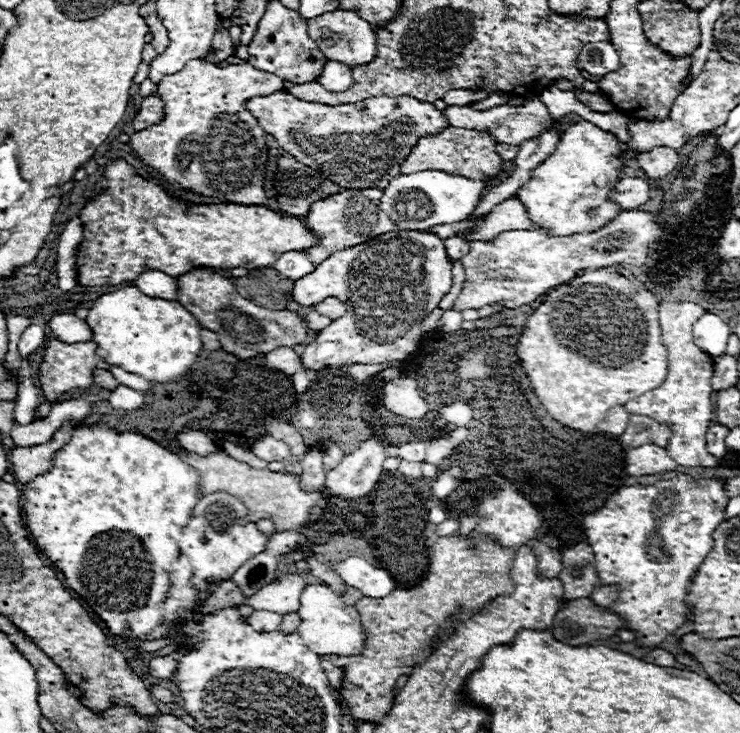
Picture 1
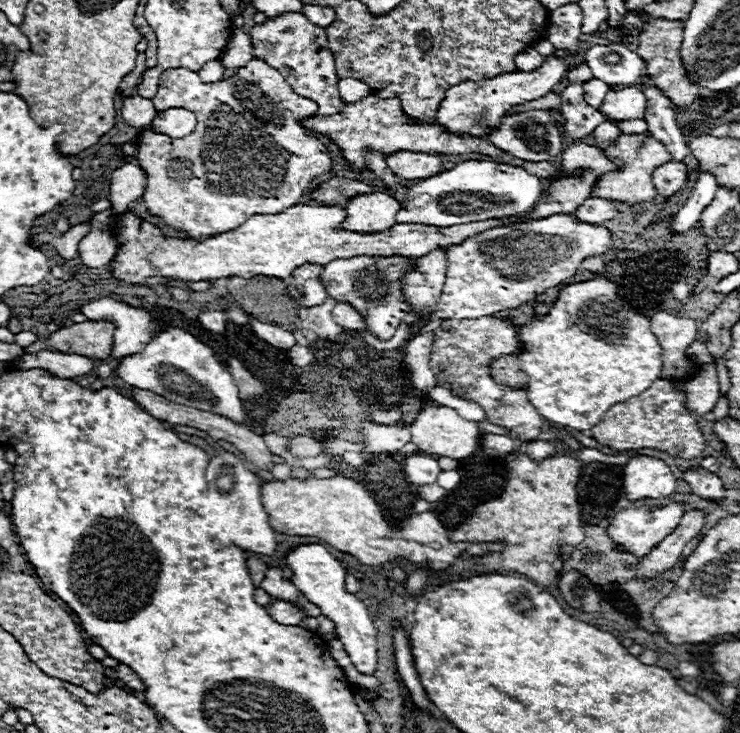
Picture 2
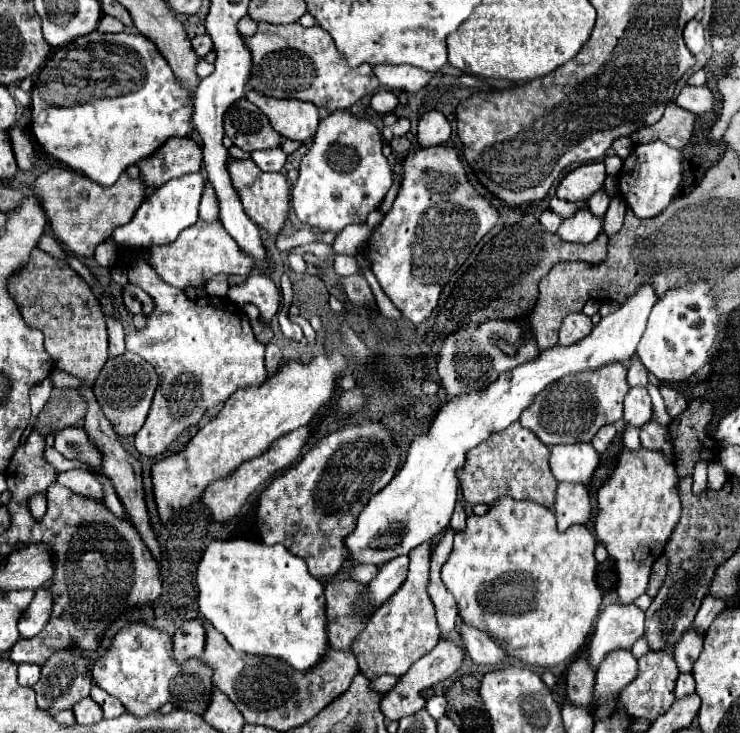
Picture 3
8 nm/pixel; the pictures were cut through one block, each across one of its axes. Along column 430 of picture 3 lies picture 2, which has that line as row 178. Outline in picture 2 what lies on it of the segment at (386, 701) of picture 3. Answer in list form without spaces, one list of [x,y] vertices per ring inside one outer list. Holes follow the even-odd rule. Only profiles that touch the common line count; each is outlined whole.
[[[666,162],[654,170],[652,184],[660,196],[674,196],[686,182],[686,164],[684,162]]]

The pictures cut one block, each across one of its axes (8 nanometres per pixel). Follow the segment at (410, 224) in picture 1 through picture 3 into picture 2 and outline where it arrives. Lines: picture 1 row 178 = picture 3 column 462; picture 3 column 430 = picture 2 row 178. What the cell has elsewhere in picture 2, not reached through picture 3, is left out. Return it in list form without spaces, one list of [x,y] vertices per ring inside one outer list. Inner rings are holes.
[[[466,160],[446,172],[428,176],[408,186],[406,202],[398,210],[400,224],[458,226],[488,218],[514,216],[530,210],[542,194],[542,180],[524,168],[500,164],[496,160]]]

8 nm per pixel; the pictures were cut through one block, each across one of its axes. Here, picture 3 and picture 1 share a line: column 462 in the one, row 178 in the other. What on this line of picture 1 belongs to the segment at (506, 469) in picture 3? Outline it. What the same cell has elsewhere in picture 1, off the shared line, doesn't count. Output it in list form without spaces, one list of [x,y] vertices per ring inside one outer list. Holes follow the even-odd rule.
[[[448,126],[438,134],[426,134],[426,136],[418,138],[418,144],[412,148],[408,158],[402,162],[400,172],[412,174],[418,170],[446,170],[448,174],[458,174],[458,176],[464,176],[470,180],[480,180],[484,184],[490,184],[504,170],[502,168],[504,162],[494,150],[496,144],[498,142],[486,132]]]

